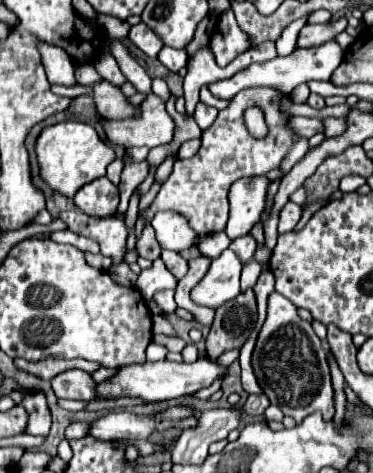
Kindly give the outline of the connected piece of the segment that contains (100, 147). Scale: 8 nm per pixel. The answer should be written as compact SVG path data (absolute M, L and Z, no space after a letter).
M68 120L42 130L36 142L36 154L40 162L42 178L60 194L72 198L80 186L106 176L106 166L116 158L110 144L106 144L98 132L84 122Z

